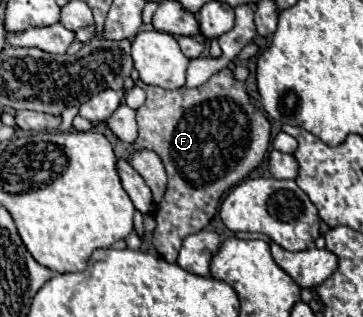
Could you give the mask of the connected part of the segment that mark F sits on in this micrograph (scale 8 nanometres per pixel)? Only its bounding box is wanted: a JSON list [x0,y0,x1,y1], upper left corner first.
[134,68,270,262]

